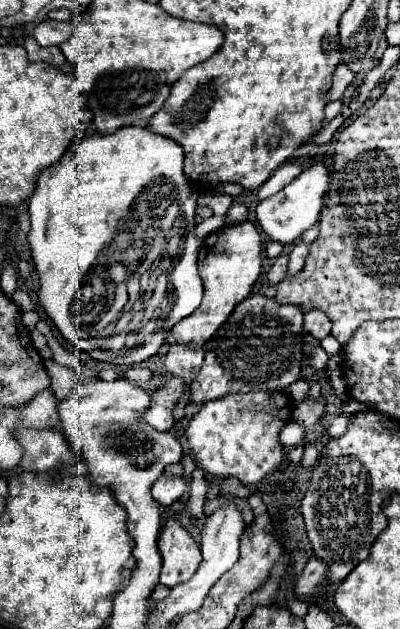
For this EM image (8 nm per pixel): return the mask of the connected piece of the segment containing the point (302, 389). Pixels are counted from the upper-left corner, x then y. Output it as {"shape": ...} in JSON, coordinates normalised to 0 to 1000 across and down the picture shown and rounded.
{"shape":[[[748,601],[748,604],[738,604],[738,607],[718,617],[718,623],[723,623],[723,630],[733,633],[733,639],[758,639],[758,636],[768,633],[768,626],[773,626],[773,614],[778,614],[773,604]]]}

